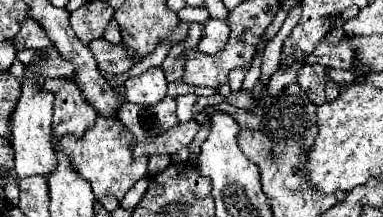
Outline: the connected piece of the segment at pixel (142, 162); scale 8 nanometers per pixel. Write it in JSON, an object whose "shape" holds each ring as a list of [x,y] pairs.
{"shape":[[[102,115],[96,117],[96,125],[90,127],[84,137],[76,139],[76,137],[62,137],[60,145],[62,149],[70,155],[72,165],[76,167],[76,171],[90,181],[92,191],[96,195],[96,199],[100,199],[102,195],[114,195],[118,201],[124,199],[126,191],[140,181],[142,177],[148,175],[148,157],[140,157],[134,159],[132,157],[132,149],[134,149],[134,137],[130,133],[130,129],[126,125],[122,125],[120,119],[106,119]]]}

